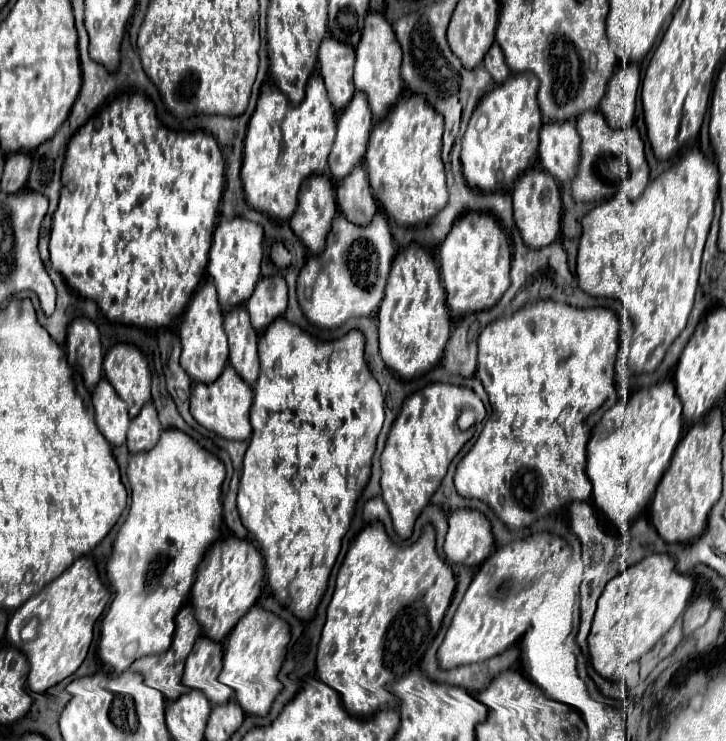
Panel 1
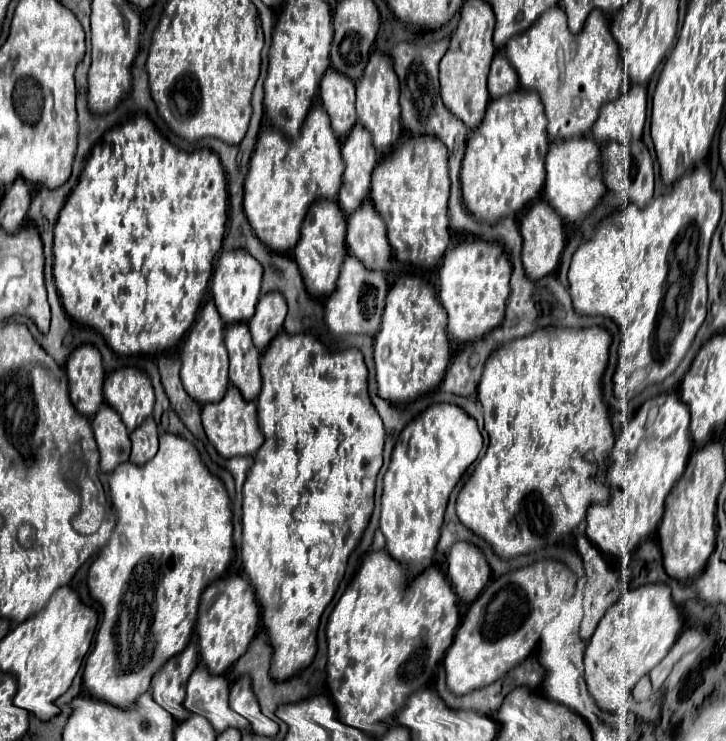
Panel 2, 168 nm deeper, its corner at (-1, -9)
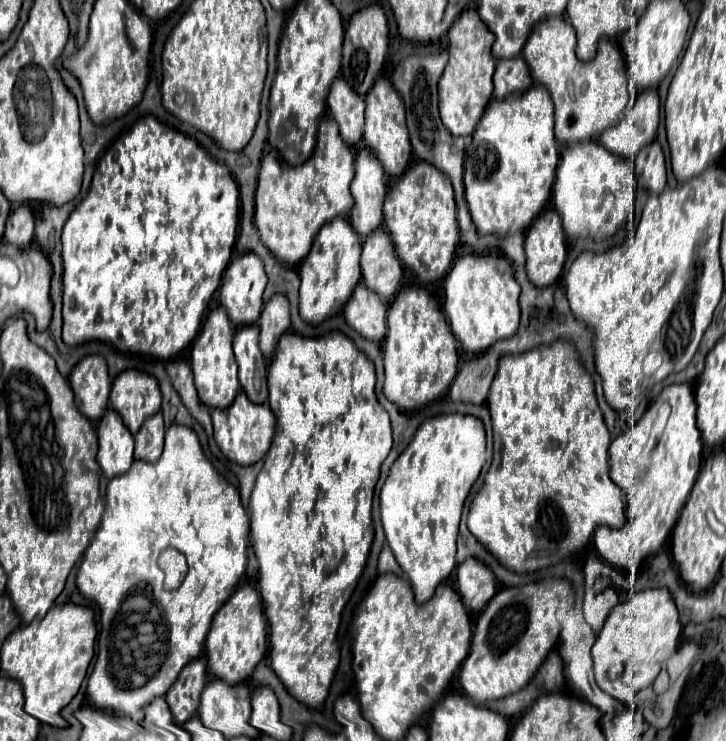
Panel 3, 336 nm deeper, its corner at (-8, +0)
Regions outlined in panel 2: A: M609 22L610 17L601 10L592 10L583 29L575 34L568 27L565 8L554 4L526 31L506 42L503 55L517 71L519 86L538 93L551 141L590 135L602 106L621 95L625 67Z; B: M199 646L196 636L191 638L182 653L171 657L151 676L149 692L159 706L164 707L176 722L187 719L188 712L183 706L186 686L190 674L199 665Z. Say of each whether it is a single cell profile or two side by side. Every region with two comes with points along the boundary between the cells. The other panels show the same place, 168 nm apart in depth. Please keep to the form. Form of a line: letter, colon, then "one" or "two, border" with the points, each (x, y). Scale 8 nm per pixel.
A: one
B: one

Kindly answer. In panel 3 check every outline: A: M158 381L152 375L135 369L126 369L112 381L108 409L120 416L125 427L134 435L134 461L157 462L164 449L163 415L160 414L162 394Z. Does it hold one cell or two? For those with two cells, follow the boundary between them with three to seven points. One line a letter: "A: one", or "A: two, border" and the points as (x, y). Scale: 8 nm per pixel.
A: two, border (159, 412), (157, 411), (152, 416), (149, 416), (134, 435)

